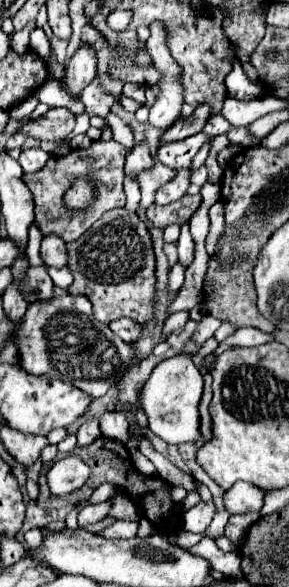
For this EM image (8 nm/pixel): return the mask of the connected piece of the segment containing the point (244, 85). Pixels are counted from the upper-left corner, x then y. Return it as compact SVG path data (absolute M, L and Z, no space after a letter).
M232 56L232 66L234 66L234 72L230 72L226 76L226 88L228 88L228 94L236 100L250 100L250 98L260 98L260 86L250 82L248 76L242 72L236 72L240 70L240 62L236 56Z

